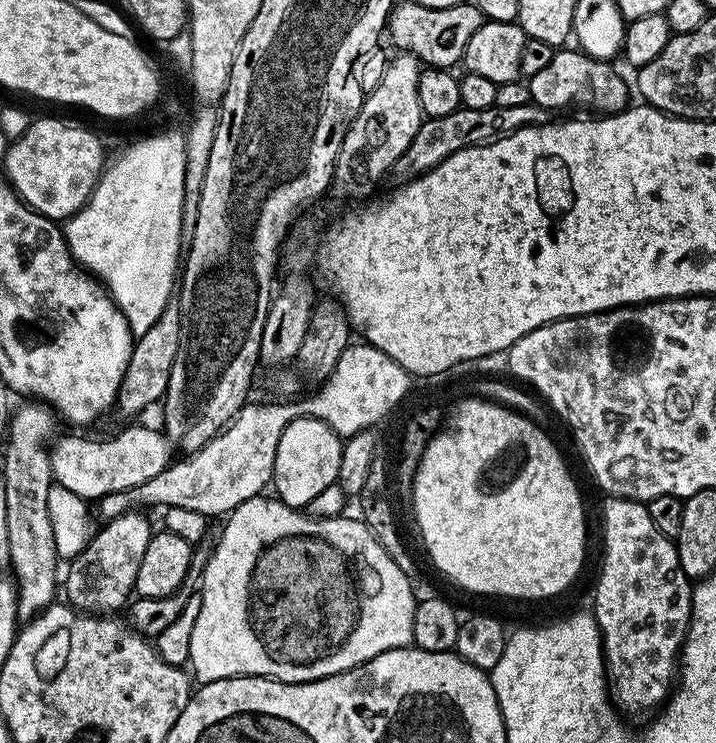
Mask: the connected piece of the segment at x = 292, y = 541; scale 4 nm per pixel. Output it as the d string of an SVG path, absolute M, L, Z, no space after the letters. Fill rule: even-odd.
M261 494L250 498L232 511L223 521L224 533L221 534L216 549L214 547L211 549L208 564L204 567L202 573L204 589L199 593L202 606L194 622L194 634L190 634L190 654L188 655L191 675L200 684L209 684L215 680L225 680L235 676L265 676L268 680L281 680L284 684L305 684L311 680L321 680L327 676L345 672L393 648L392 616L408 618L416 609L418 596L412 593L413 581L392 561L390 554L386 554L386 550L376 541L363 519L347 520L347 515L344 514L313 516L307 511L286 506L279 498L269 496Z

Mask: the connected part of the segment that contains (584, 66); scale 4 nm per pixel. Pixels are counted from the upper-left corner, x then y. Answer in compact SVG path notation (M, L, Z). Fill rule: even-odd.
M568 50L553 51L550 58L550 66L546 66L533 76L527 77L526 83L528 86L528 95L531 103L542 106L549 110L555 108L568 108L571 104L577 104L580 108L593 108L593 113L596 114L611 114L614 112L623 112L625 108L629 107L630 100L628 100L628 88L630 92L630 84L623 80L614 69L612 64L607 60L596 60L592 56L581 50L574 50L574 52L564 52Z

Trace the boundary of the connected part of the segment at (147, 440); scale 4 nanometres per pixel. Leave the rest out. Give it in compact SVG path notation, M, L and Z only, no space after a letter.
M124 428L109 440L90 440L84 436L57 437L49 451L53 481L59 487L70 490L89 502L98 502L111 492L121 492L127 488L142 486L142 482L150 482L154 474L162 474L162 470L168 467L173 459L172 455L174 456L174 449L169 444L168 437L163 431L156 429L155 432L152 428Z

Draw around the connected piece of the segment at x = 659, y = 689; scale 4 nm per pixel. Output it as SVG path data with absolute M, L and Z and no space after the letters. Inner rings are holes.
M608 496L604 500L604 565L596 580L594 615L600 628L610 696L621 709L624 707L628 712L644 712L647 708L656 710L667 701L678 676L680 647L684 645L688 620L692 617L692 588L689 577L684 575L678 562L675 543L662 535L654 522L650 522L647 503L621 496Z

